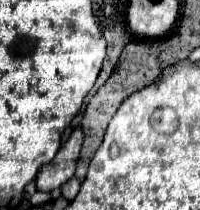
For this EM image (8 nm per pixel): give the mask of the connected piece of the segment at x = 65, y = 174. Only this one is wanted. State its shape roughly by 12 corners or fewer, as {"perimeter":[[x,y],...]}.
{"perimeter":[[82,128],[70,134],[56,160],[38,172],[40,192],[62,188],[74,176],[84,142]]}

